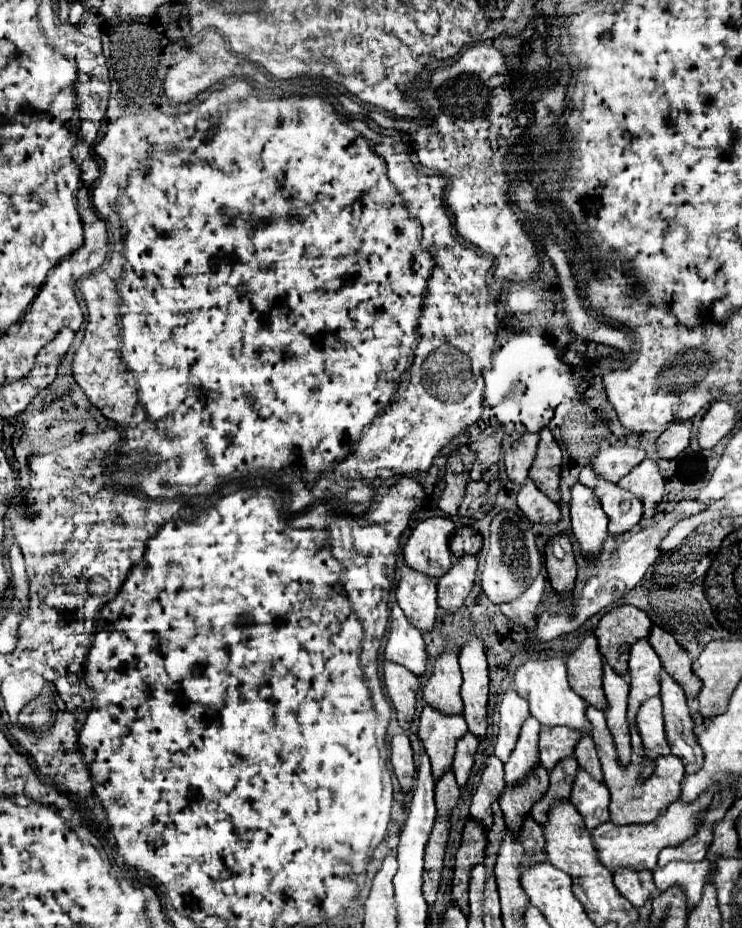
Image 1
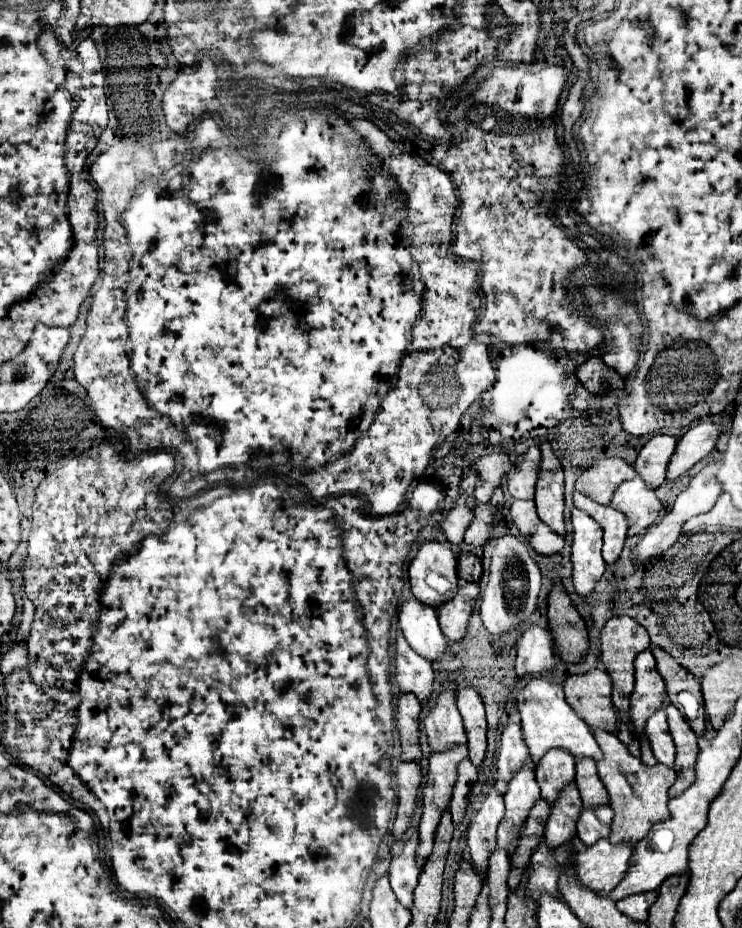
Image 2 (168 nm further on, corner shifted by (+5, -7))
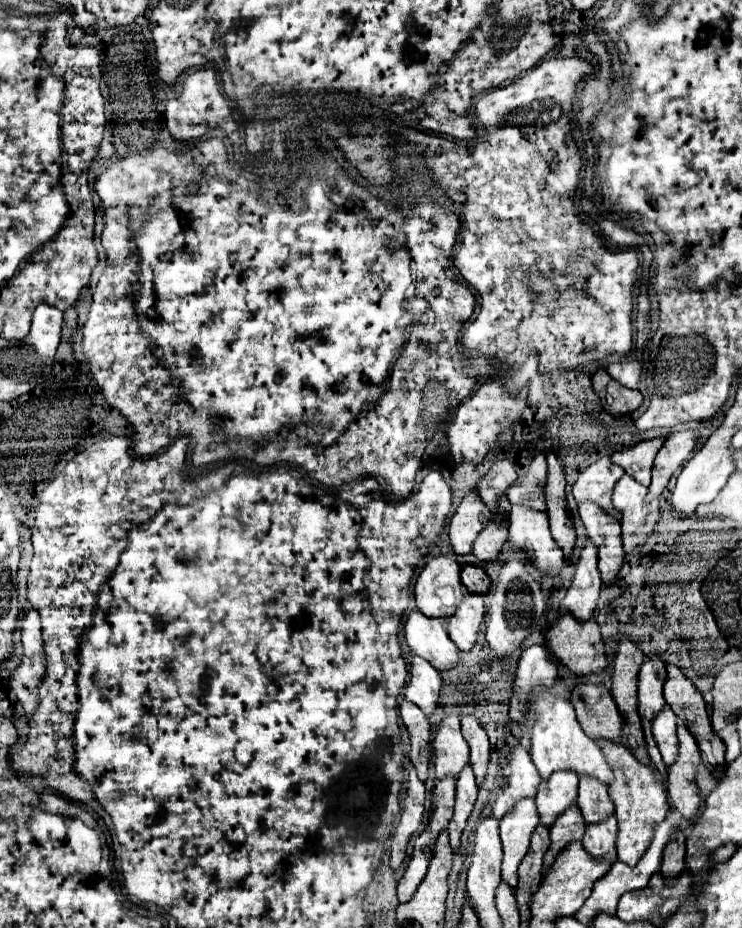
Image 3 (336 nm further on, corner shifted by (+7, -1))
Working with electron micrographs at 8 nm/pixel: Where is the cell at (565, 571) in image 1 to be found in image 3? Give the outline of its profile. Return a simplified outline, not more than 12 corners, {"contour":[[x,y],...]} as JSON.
{"contour":[[560,616],[546,648],[578,676],[608,666],[600,628]]}

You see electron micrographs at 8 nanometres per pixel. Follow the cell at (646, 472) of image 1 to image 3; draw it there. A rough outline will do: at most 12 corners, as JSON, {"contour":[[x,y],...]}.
{"contour":[[624,474],[614,486],[626,554],[646,544],[660,520],[658,500]]}

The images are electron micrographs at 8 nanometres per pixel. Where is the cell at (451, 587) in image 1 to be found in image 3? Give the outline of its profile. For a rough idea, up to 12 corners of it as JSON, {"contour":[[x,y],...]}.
{"contour":[[468,592],[446,620],[448,636],[462,652],[476,644],[486,616],[482,596]]}

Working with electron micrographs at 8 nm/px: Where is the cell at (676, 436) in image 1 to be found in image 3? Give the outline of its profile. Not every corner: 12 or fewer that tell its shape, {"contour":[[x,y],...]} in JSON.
{"contour":[[664,438],[614,452],[610,460],[642,486]]}

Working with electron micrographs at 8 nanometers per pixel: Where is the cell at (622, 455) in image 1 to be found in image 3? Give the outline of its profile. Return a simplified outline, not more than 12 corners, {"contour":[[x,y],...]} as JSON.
{"contour":[[608,456],[588,466],[572,486],[576,502],[594,502],[614,518],[612,488],[624,470]]}

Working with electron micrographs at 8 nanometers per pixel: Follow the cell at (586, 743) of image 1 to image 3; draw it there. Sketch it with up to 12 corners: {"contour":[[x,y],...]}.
{"contour":[[580,776],[578,808],[586,824],[614,814],[608,788]]}

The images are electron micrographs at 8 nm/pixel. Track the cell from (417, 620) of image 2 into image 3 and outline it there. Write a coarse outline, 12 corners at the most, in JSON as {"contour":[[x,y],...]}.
{"contour":[[412,612],[410,650],[436,670],[450,670],[460,650],[438,618]]}

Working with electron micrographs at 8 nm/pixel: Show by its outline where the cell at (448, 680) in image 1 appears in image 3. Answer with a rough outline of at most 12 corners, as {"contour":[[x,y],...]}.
{"contour":[[446,716],[434,734],[436,778],[458,778],[470,750],[460,718]]}

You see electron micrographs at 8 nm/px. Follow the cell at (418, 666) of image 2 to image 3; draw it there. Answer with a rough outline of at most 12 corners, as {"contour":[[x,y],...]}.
{"contour":[[412,656],[406,700],[426,716],[438,706],[442,678],[424,658]]}

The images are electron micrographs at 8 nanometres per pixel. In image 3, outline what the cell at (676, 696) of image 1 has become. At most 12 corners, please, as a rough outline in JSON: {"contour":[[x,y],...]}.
{"contour":[[678,720],[680,754],[668,768],[670,804],[690,822],[698,816],[700,750]]}

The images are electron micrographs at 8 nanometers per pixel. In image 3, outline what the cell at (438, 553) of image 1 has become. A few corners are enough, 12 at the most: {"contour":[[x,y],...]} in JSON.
{"contour":[[432,558],[416,580],[418,610],[450,618],[466,594],[462,566]]}

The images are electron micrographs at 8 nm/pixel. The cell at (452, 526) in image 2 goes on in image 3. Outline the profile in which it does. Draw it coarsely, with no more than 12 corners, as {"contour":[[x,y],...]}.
{"contour":[[470,492],[448,526],[454,552],[470,554],[492,512]]}

